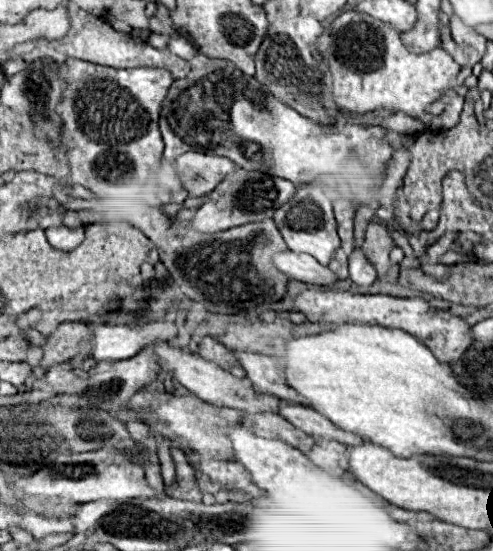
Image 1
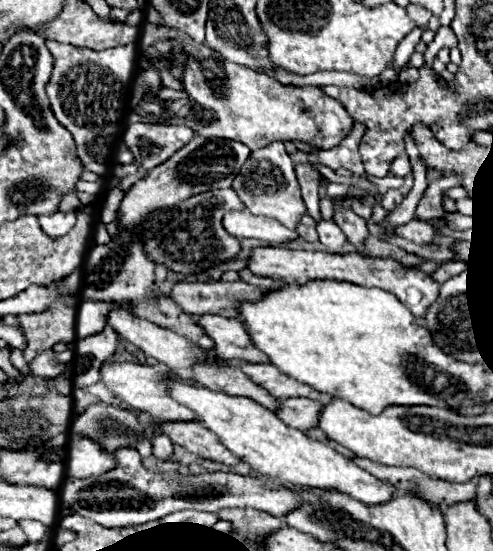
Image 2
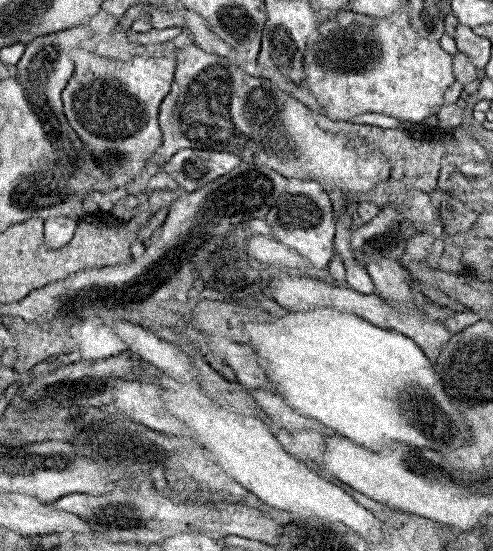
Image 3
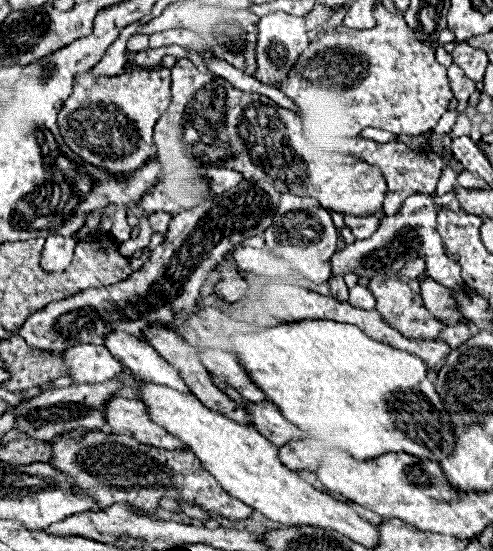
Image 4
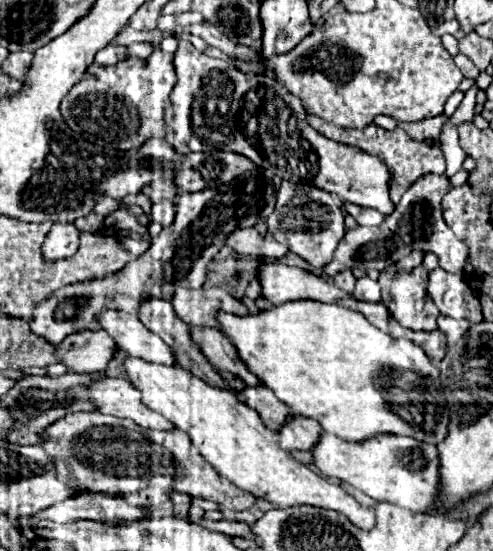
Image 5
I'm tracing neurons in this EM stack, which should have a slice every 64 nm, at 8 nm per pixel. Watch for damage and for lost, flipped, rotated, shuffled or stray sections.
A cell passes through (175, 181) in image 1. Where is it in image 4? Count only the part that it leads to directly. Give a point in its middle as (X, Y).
(155, 202)

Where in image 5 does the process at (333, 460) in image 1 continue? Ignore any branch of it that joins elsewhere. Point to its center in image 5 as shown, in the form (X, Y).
(299, 434)

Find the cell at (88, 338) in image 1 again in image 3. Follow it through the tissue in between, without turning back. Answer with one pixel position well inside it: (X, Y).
(36, 342)

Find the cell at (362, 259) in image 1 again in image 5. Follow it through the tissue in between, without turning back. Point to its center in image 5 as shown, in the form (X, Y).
(367, 291)

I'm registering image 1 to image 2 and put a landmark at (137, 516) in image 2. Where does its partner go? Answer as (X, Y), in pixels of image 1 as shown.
(157, 544)

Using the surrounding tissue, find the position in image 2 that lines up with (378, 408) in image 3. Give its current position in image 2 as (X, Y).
(366, 366)

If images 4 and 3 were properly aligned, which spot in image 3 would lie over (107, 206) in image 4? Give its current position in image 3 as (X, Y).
(108, 186)

